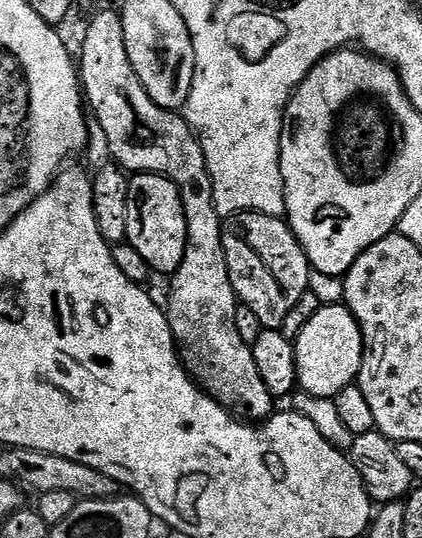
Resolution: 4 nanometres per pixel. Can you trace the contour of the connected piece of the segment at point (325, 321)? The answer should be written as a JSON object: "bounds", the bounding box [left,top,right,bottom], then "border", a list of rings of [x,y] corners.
{"bounds":[293,304,362,399],"border":[[[345,304],[319,305],[316,316],[312,316],[312,320],[308,320],[308,324],[304,324],[300,336],[293,339],[293,344],[296,352],[296,372],[298,373],[297,389],[301,393],[333,399],[341,390],[357,383],[358,373],[362,367],[362,330]]]}

